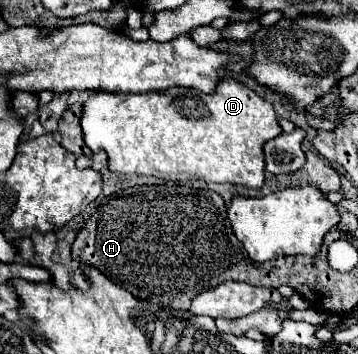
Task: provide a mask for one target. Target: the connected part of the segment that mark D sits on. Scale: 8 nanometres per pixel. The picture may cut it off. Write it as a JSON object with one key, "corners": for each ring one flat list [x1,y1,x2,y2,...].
{"corners":[[222,78,212,94,190,88,172,88,166,92,122,94,122,92,92,92,82,104,84,142,92,152,104,148,108,152,108,168,120,174,146,176,176,176,180,180,230,182,248,188,264,186,264,154,262,146,280,136,282,128,270,102,234,78]]}

